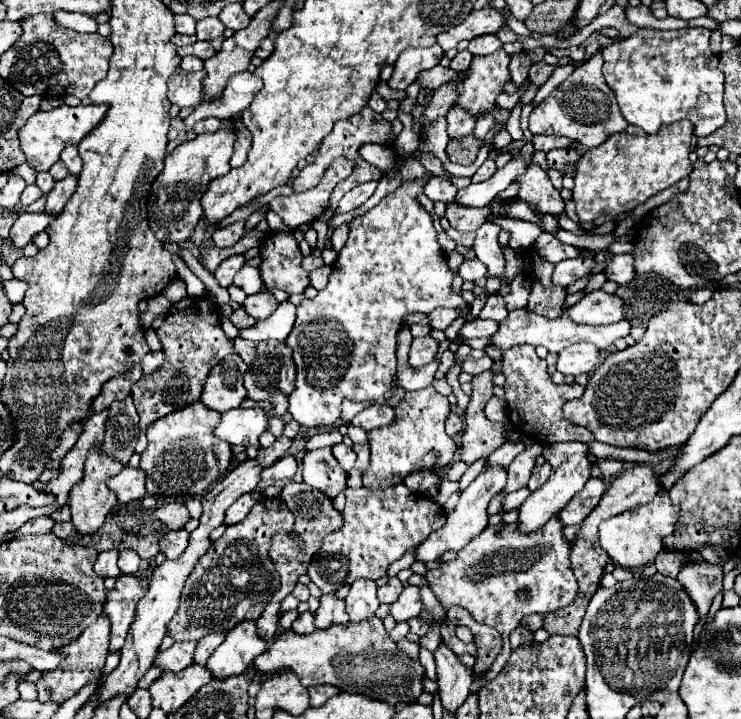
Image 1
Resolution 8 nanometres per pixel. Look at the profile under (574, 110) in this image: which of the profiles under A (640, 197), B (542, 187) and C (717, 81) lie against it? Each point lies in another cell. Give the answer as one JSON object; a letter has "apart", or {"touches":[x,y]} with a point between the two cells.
{"A":{"touches":[605,140]},"B":"apart","C":{"touches":[612,91]}}

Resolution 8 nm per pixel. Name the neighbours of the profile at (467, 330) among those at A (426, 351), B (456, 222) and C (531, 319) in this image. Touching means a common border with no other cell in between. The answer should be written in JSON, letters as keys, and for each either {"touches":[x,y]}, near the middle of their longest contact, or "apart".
{"A":"apart","B":"apart","C":{"touches":[496,331]}}

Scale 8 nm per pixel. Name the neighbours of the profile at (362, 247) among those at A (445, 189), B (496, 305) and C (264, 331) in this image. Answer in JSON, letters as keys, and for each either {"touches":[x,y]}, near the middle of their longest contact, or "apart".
{"A":{"touches":[425,183]},"B":"apart","C":{"touches":[293,324]}}

